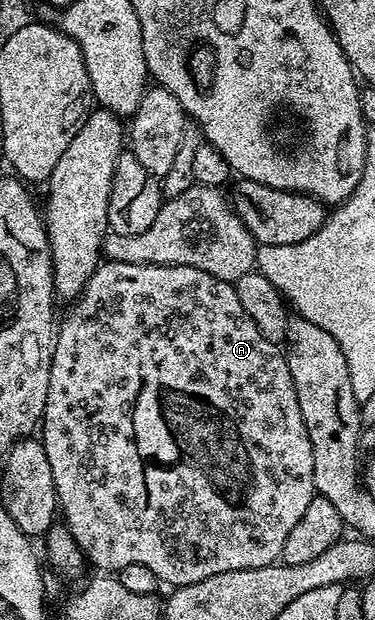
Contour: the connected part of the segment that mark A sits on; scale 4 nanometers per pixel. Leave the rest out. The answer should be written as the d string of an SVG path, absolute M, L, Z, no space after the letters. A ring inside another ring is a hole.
M107 260L100 263L99 269L89 278L85 290L74 301L71 317L60 323L55 338L55 349L49 370L49 398L45 402L45 410L41 421L41 439L45 446L45 454L49 454L49 466L53 466L53 486L59 499L58 511L65 521L65 527L73 534L77 546L83 551L86 563L91 564L103 574L117 574L125 566L146 566L157 574L164 584L180 588L193 582L205 582L205 578L213 578L213 574L225 574L229 570L258 570L261 566L276 563L283 555L285 538L289 538L289 530L301 522L301 514L309 507L309 502L317 494L313 482L313 446L309 442L309 434L305 430L305 422L301 418L301 406L297 402L297 390L293 386L293 374L289 374L287 357L280 345L269 342L257 326L253 326L253 318L245 314L241 302L237 302L235 285L232 281L213 278L213 274L205 274L205 270L197 270L193 266L169 266L168 264L134 264L133 262L117 262Z

